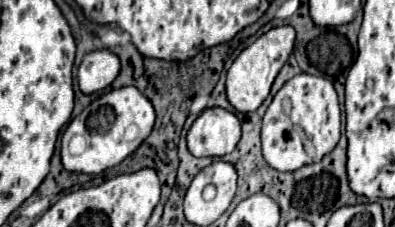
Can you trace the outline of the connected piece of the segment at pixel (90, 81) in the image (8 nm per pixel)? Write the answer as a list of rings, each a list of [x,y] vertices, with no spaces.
[[[92,51],[78,67],[78,89],[84,95],[104,91],[120,73],[120,59],[112,51]]]

